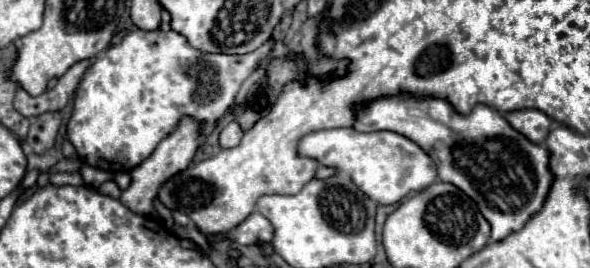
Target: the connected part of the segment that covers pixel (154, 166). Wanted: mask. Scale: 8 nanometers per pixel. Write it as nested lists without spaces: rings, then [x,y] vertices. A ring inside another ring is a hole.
[[[190,116],[182,118],[178,122],[178,126],[174,128],[172,134],[168,134],[158,146],[156,150],[150,154],[150,158],[146,158],[138,168],[134,168],[130,174],[132,174],[132,184],[128,190],[122,192],[120,200],[122,204],[126,204],[126,208],[130,208],[132,212],[138,212],[138,214],[144,214],[144,216],[150,216],[154,214],[154,208],[152,208],[152,200],[156,198],[158,194],[158,188],[174,174],[182,172],[188,168],[188,164],[192,162],[196,150],[204,144],[206,136],[204,136],[204,130],[202,130],[202,124]]]

